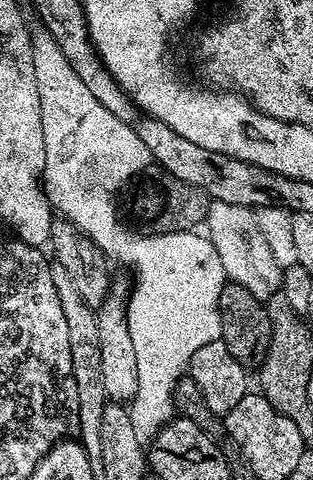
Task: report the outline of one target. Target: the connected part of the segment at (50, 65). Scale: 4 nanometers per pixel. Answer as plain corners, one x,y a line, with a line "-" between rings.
45,29
38,31
32,35
32,52
42,113
42,137
46,141
42,186
57,216
72,216
79,224
79,231
91,232
108,251
122,254
131,260
134,286
126,302
129,331
137,357
138,389
137,395
130,402
128,416
134,425
134,437
148,445
165,423
173,418
176,383
191,368
194,353
198,353
202,345
210,345
210,341
220,338
220,294
226,282
222,260
218,257
218,249
214,249
204,233
175,231
169,233
167,238
139,239
125,234
124,230
114,225
110,189
139,176
153,162
152,154
146,145
142,145
142,137
134,133
130,124
118,121
118,117
114,117
114,113
110,113
110,109
106,109
102,101
98,101
98,97
86,89
86,85
82,85
82,77
74,73
70,61
66,61
66,53
62,53
51,32

